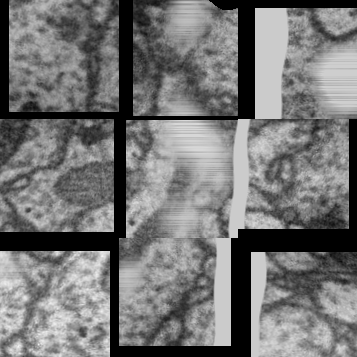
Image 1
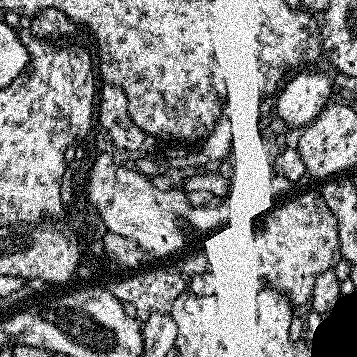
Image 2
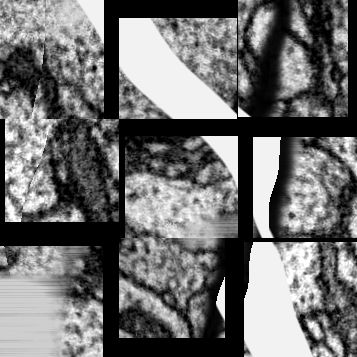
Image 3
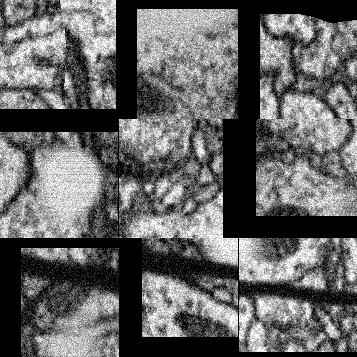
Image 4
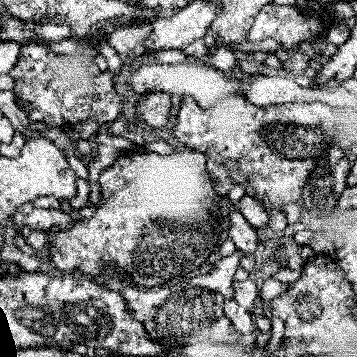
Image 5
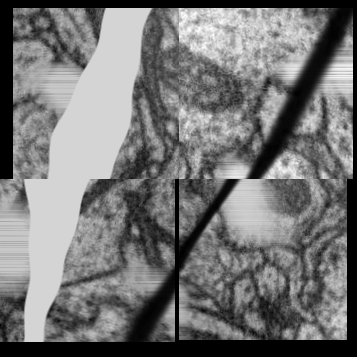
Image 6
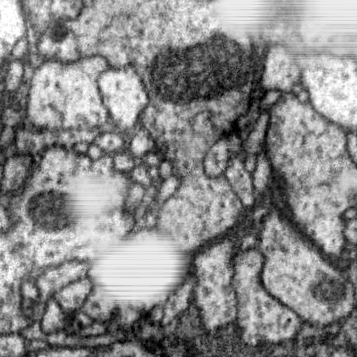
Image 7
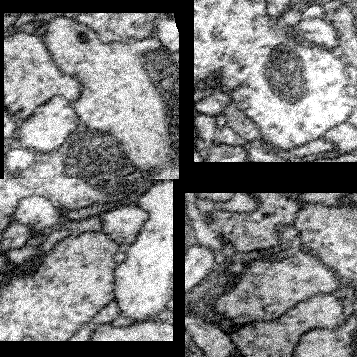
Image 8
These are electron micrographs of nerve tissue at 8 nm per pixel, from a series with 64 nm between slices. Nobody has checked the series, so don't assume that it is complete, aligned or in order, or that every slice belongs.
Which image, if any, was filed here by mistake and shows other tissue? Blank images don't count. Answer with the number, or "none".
5

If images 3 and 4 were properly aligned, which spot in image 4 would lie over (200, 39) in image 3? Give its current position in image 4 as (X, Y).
(189, 85)

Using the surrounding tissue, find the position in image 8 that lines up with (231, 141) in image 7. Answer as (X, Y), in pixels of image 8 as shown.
(48, 211)

